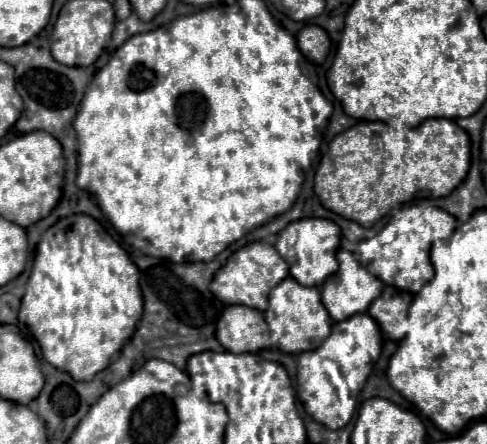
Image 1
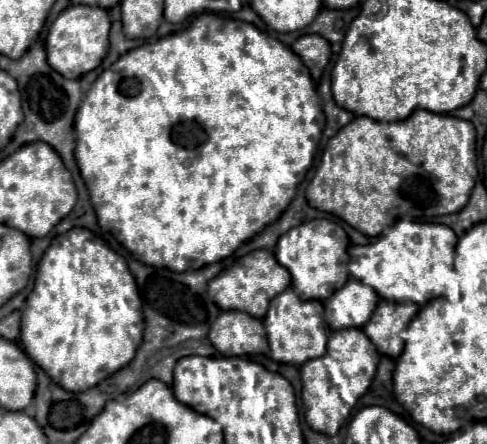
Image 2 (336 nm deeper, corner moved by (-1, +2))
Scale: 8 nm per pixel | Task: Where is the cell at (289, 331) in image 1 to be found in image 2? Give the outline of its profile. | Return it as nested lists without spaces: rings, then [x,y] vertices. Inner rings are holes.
[[[285,289],[281,295],[277,295],[269,311],[263,319],[263,325],[267,329],[267,341],[271,347],[271,359],[277,363],[287,365],[303,365],[309,359],[317,359],[325,355],[325,345],[329,331],[323,323],[323,305],[321,301],[301,301],[293,289]]]

